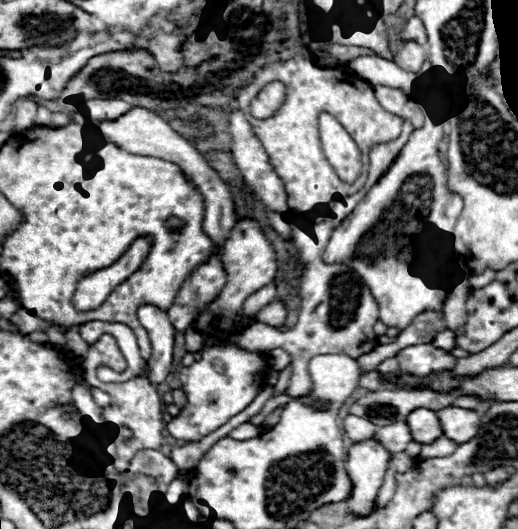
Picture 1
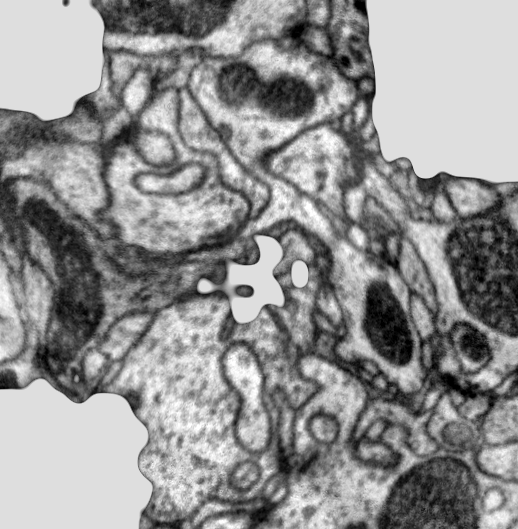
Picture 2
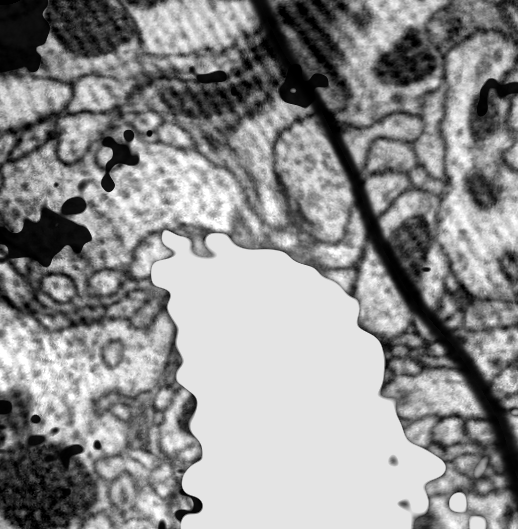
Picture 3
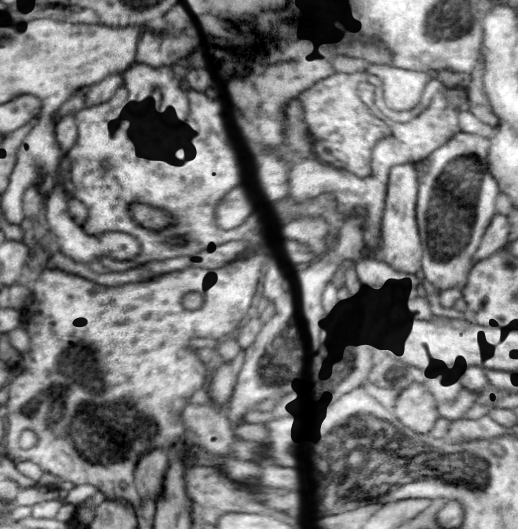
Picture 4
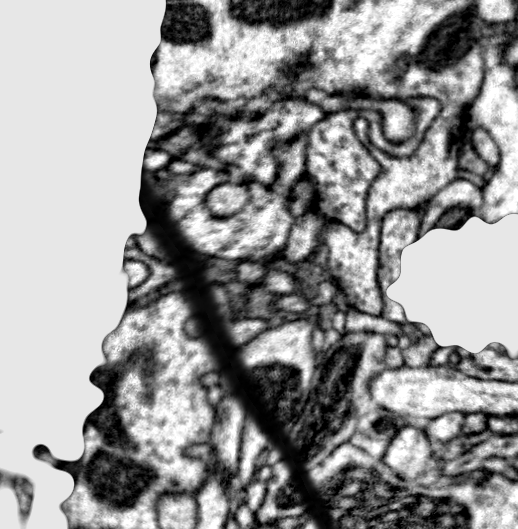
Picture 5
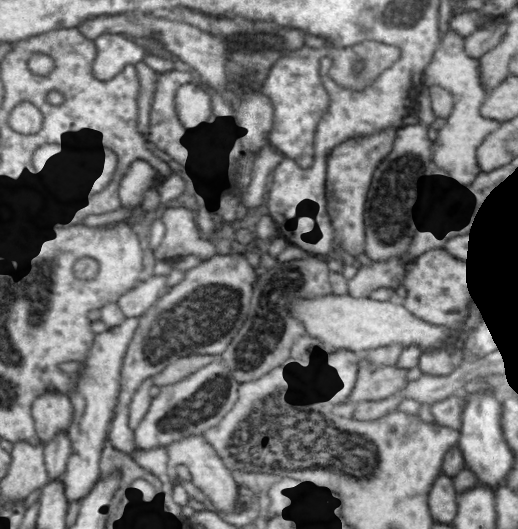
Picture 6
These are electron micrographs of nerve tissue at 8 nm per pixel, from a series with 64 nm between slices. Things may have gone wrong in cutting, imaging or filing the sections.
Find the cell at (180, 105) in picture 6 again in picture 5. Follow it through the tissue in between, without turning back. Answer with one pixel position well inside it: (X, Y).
(230, 198)

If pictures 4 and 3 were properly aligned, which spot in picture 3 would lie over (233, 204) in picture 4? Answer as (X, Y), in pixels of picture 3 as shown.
(151, 250)

